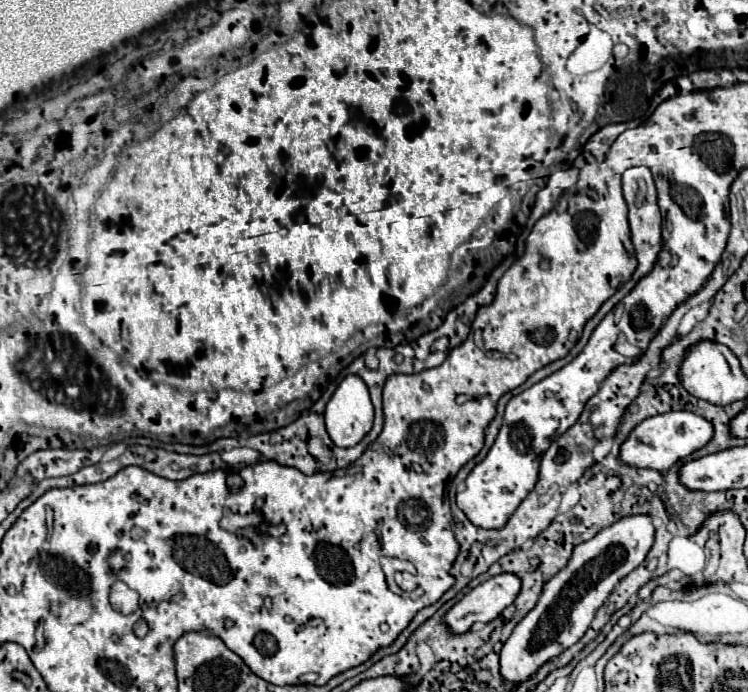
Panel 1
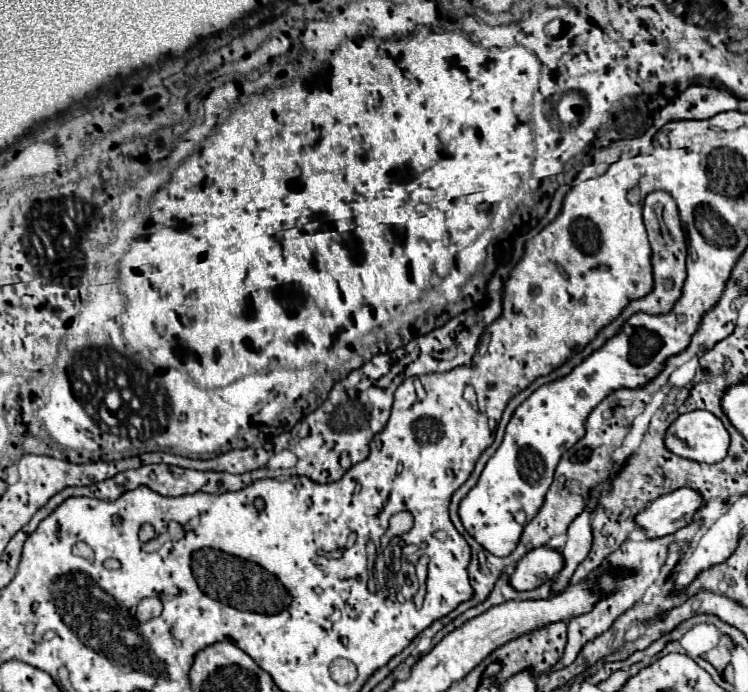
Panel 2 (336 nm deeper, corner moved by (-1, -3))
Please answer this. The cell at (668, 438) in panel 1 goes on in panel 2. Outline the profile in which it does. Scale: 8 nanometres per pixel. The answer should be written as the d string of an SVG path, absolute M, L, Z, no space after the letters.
M692 410L692 412L680 414L670 424L670 428L666 430L664 444L676 456L682 456L682 458L688 458L688 460L696 460L696 462L714 464L714 462L720 462L726 456L728 446L730 446L730 436L728 436L724 424L714 414L710 414L706 410Z

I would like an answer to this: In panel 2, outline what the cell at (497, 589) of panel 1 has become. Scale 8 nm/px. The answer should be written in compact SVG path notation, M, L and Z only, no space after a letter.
M536 548L530 550L516 566L516 570L510 574L510 586L514 590L526 592L542 586L544 582L552 580L554 574L558 574L564 566L562 554L550 548Z

